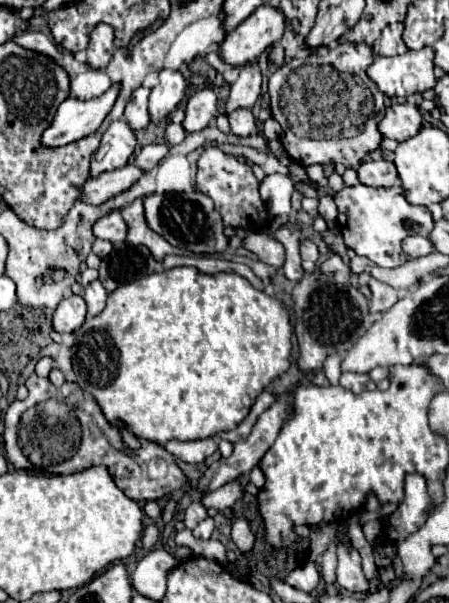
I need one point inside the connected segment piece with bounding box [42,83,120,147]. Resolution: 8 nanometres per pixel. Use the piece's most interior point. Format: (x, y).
(75, 119)

